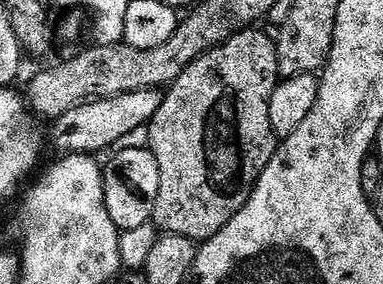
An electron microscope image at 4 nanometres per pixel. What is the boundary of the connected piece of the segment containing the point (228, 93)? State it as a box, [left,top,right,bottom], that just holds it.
[147,29,279,241]

